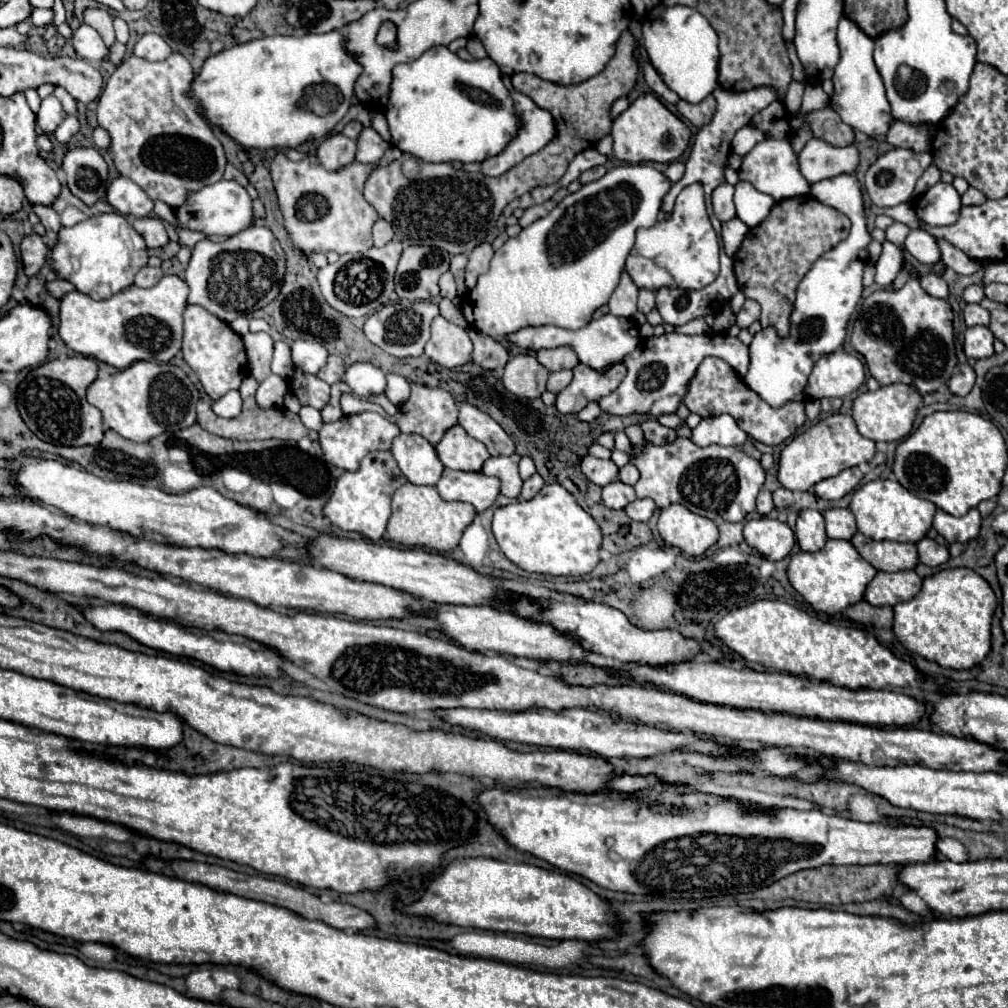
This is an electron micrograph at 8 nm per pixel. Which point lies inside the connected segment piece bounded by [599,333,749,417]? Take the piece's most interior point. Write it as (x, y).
(658, 371)

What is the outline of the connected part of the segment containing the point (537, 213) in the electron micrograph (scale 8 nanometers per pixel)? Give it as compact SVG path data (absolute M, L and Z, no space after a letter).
M545 201L545 203L541 203L541 205L533 205L533 207L529 207L529 209L523 213L523 217L519 219L519 225L521 225L521 227L527 227L527 225L531 225L533 221L545 217L545 215L547 215L549 211L553 211L555 207L557 207L555 201Z

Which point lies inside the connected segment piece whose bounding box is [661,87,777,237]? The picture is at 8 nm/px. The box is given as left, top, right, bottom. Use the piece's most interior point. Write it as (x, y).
(712, 146)

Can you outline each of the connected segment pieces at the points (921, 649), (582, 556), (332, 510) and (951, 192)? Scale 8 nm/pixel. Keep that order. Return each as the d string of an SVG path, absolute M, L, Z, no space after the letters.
M967 567L943 569L931 577L925 577L921 591L913 599L901 601L893 607L895 611L893 633L909 651L925 659L937 661L941 667L969 669L981 663L991 649L991 617L993 617L995 605L997 605L997 599L989 583L981 575L977 575L973 569L967 569Z
M559 483L545 485L533 499L503 505L493 515L493 535L509 561L529 573L579 577L599 563L601 529Z
M373 451L361 461L361 467L357 471L345 471L336 480L323 513L333 525L343 531L357 531L371 541L379 541L391 515L391 497L403 483L407 483L407 479L397 467L391 451Z
M935 183L913 205L917 217L927 225L951 225L959 217L961 197L951 183Z

